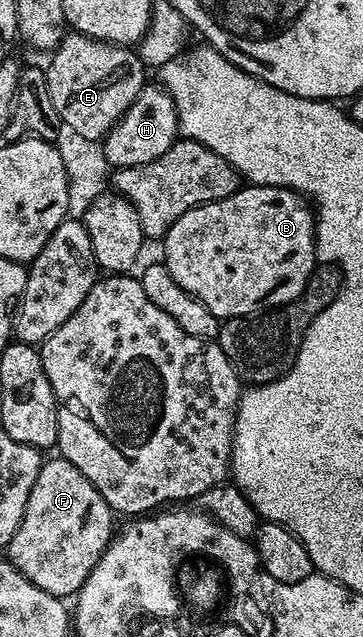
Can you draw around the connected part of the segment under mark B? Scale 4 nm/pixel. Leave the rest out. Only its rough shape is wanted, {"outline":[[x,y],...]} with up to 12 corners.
{"outline":[[247,184],[162,239],[173,280],[220,320],[299,297],[312,203]]}

